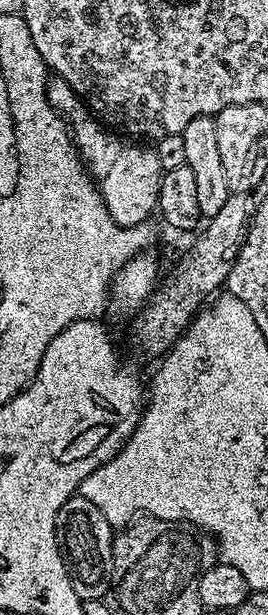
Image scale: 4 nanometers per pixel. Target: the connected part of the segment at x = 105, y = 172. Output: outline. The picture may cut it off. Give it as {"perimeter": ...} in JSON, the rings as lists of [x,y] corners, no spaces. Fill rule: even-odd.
{"perimeter":[[[51,78],[46,88],[46,96],[50,104],[58,110],[58,114],[68,120],[74,146],[77,147],[78,154],[94,182],[98,184],[98,191],[106,203],[108,213],[112,213],[114,220],[122,227],[134,227],[138,223],[147,222],[151,218],[149,215],[153,216],[157,212],[160,197],[163,169],[157,150],[103,126],[63,79]]]}

